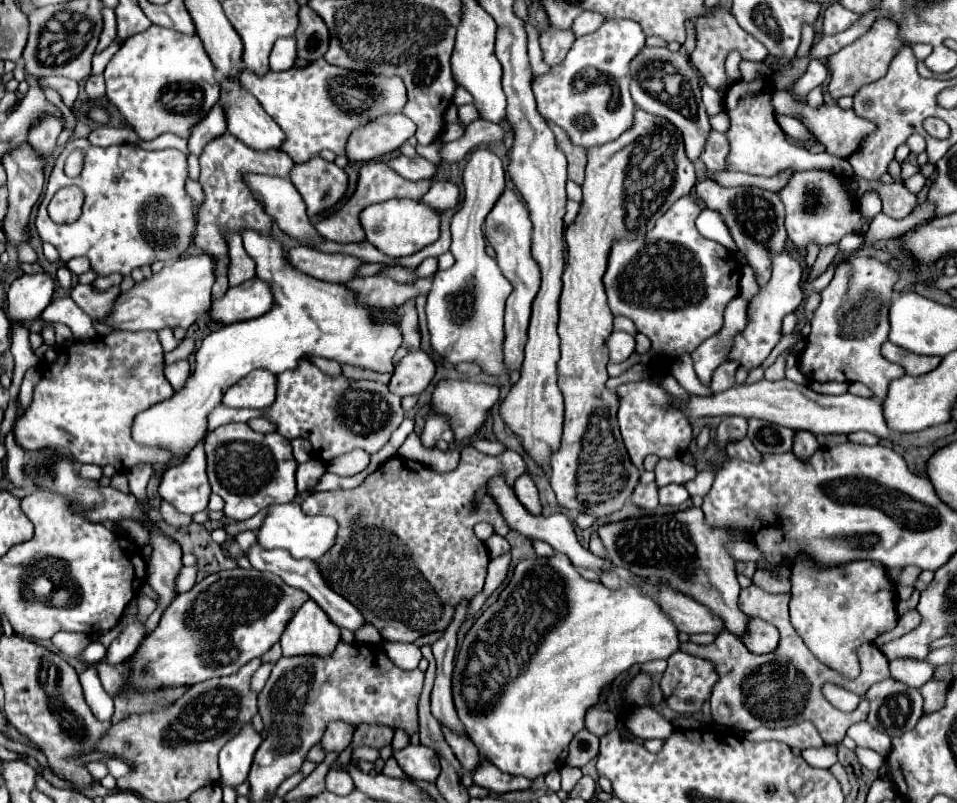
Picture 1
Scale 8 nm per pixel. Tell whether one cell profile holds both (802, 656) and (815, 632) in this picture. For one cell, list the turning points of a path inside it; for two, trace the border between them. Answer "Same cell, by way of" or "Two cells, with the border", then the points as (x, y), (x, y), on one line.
Two cells, with the border (791, 594), (789, 616), (794, 629), (802, 637), (808, 649), (814, 653), (817, 660), (828, 664), (828, 667), (843, 673), (846, 677), (853, 678)

